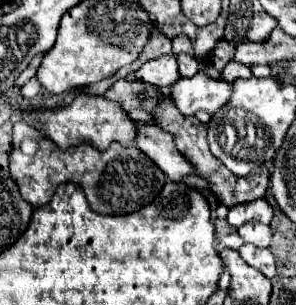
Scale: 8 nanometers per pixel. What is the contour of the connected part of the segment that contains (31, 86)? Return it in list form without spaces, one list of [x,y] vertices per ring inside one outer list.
[[[34,76],[34,78],[30,78],[30,80],[20,88],[20,92],[22,92],[22,96],[24,96],[24,98],[32,100],[32,98],[40,92],[40,82],[38,82],[38,78],[36,78],[36,76]]]

